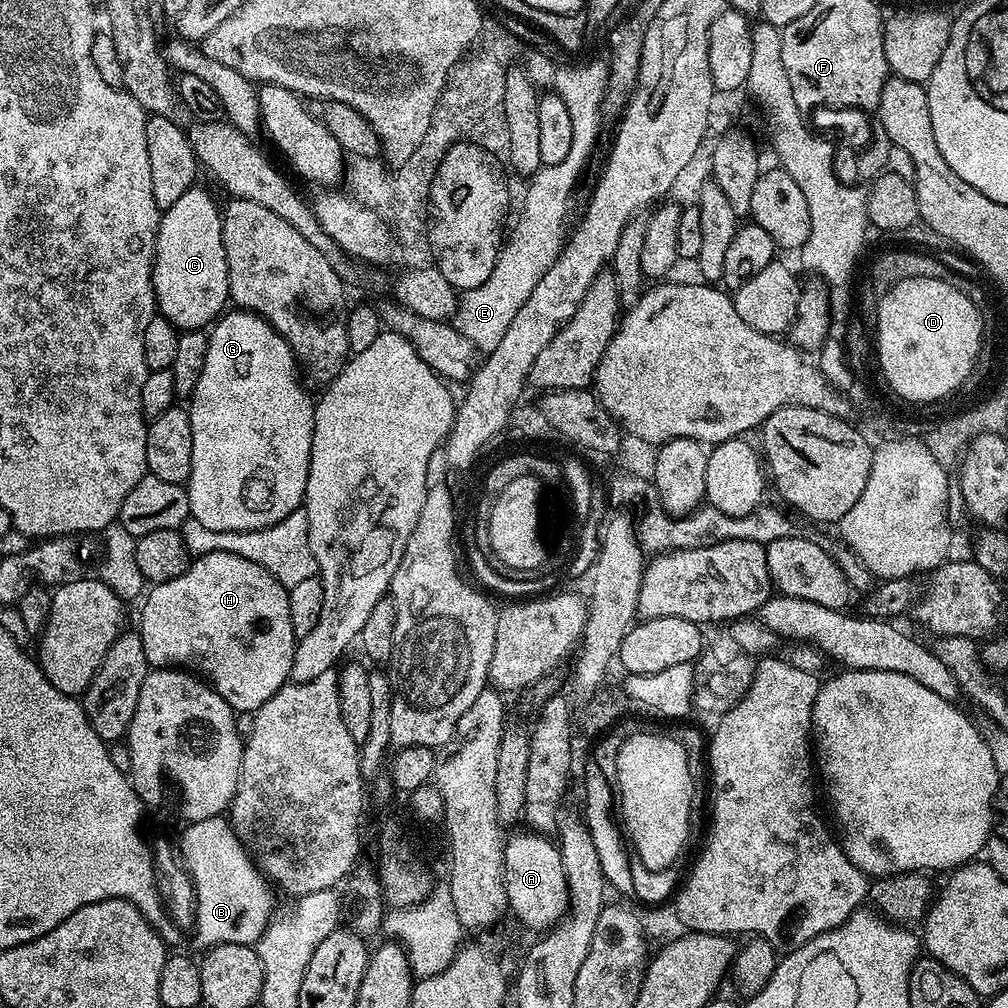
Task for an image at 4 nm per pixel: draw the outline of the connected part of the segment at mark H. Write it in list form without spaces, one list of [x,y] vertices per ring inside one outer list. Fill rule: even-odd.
[[[215,552],[214,554],[195,557],[189,563],[184,573],[172,581],[162,582],[161,584],[149,587],[146,595],[143,597],[142,603],[144,602],[144,605],[140,608],[140,628],[138,627],[138,635],[144,647],[144,653],[146,654],[149,665],[153,669],[179,669],[183,666],[185,669],[195,670],[201,677],[206,678],[207,683],[212,685],[212,689],[228,703],[233,712],[237,714],[243,714],[243,712],[248,712],[247,714],[256,713],[262,705],[270,702],[270,698],[274,698],[274,694],[278,694],[280,688],[283,688],[285,684],[289,683],[292,675],[292,663],[294,662],[298,639],[291,625],[288,593],[289,589],[285,588],[283,584],[280,584],[278,578],[274,578],[269,572],[262,570],[262,566],[258,566],[238,554]]]

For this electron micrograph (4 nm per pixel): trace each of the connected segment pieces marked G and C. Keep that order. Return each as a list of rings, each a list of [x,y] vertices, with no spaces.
[[[228,310],[211,325],[208,332],[206,366],[202,366],[202,378],[198,378],[198,386],[192,391],[190,403],[187,405],[190,434],[192,435],[192,461],[190,462],[190,474],[186,481],[190,516],[191,519],[202,522],[206,530],[218,530],[219,532],[262,530],[282,522],[282,518],[286,518],[296,508],[303,505],[307,471],[310,470],[311,439],[314,438],[316,405],[314,396],[304,392],[303,386],[300,385],[300,380],[296,377],[296,368],[298,372],[298,361],[296,355],[292,353],[292,347],[273,330],[272,325],[263,316],[257,316],[255,312],[247,310]]]
[[[200,187],[186,190],[186,194],[182,194],[174,206],[163,209],[156,231],[156,257],[152,263],[156,307],[159,315],[166,317],[178,330],[207,329],[225,311],[230,300],[222,208],[219,203],[216,205],[215,198],[206,189]]]

